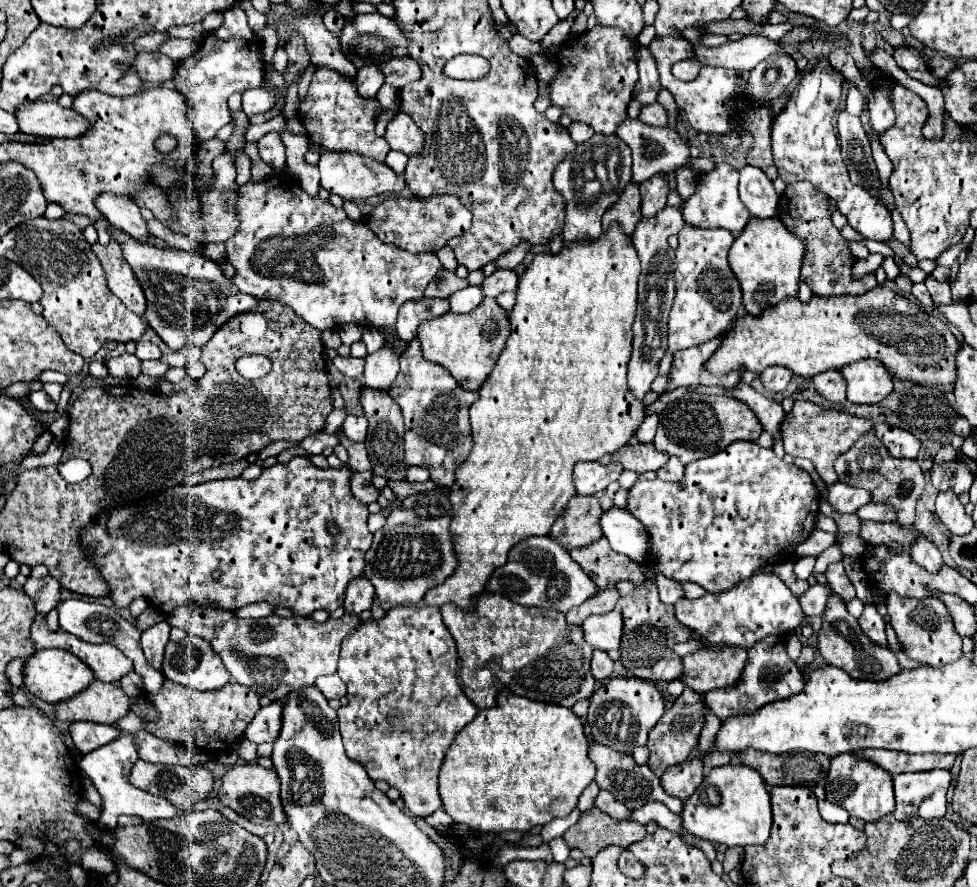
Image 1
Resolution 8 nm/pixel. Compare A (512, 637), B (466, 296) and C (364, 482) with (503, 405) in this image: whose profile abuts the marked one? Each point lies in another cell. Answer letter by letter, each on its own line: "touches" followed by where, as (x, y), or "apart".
A: touches (462, 609)
B: apart
C: apart

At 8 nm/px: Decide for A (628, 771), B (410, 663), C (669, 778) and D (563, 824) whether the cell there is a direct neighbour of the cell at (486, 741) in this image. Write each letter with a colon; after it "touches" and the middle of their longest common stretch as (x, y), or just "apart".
A: touches (592, 761)
B: touches (445, 758)
C: apart
D: touches (559, 817)

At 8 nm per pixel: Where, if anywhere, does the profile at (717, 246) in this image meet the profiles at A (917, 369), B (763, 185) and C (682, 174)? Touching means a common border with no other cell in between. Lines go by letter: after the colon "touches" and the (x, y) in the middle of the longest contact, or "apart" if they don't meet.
A: touches (731, 326)
B: apart
C: apart

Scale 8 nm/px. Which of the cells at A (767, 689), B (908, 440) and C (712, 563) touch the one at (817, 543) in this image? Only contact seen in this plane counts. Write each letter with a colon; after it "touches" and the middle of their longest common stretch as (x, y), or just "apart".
A: apart
B: apart
C: touches (802, 541)

